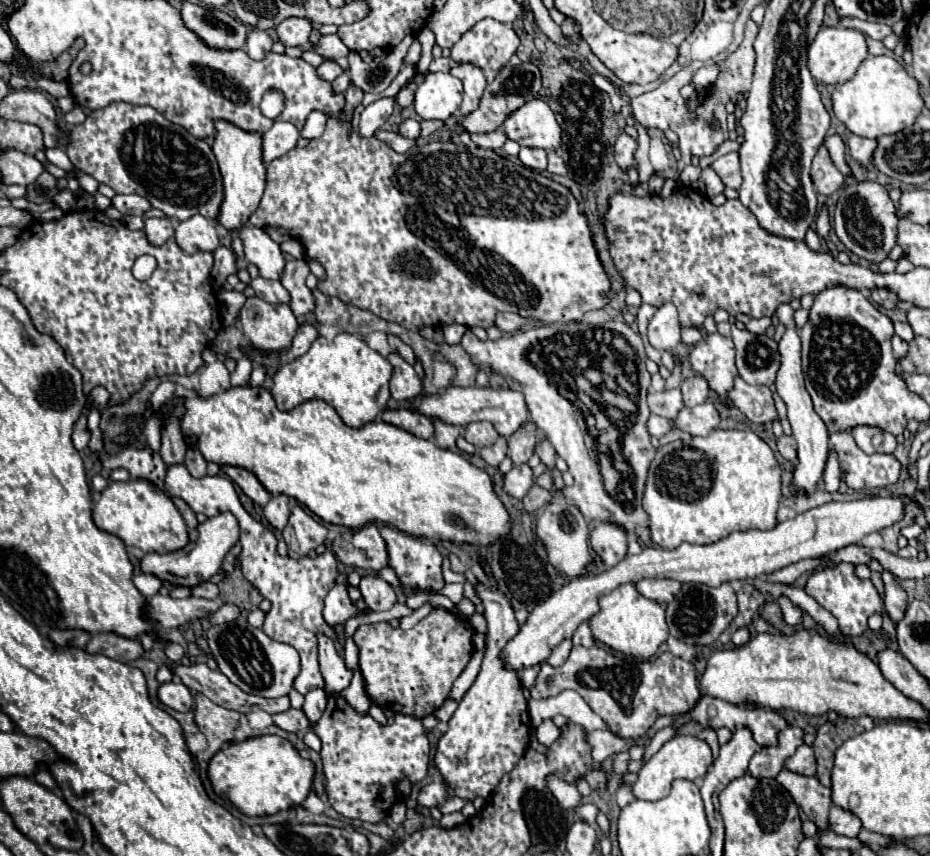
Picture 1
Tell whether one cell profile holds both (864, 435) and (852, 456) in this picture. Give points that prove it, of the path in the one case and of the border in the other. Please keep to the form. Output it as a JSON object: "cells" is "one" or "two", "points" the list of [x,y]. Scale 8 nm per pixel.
{"cells":"two","points":[[851,433],[857,446],[864,453],[868,455],[876,453],[892,454]]}

